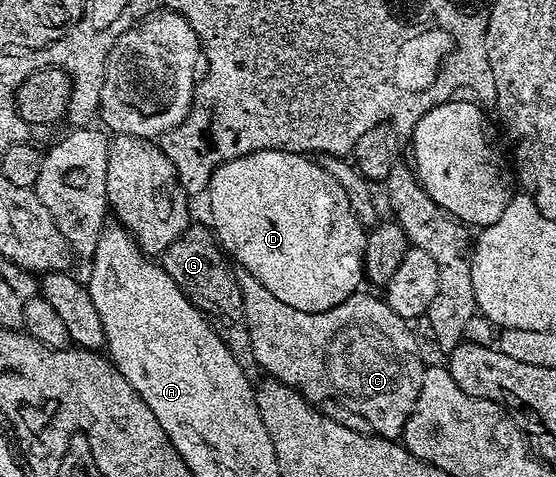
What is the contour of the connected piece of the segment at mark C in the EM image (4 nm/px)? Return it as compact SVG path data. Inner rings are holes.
M237 269L236 279L242 292L250 348L254 352L254 360L269 379L284 382L313 404L329 398L345 405L350 412L357 413L370 424L373 435L393 440L403 435L406 420L422 388L426 362L420 359L420 346L408 327L411 325L399 318L383 297L357 292L326 312L298 312L298 308L290 308L290 304L282 304L278 296L266 292L250 272Z

